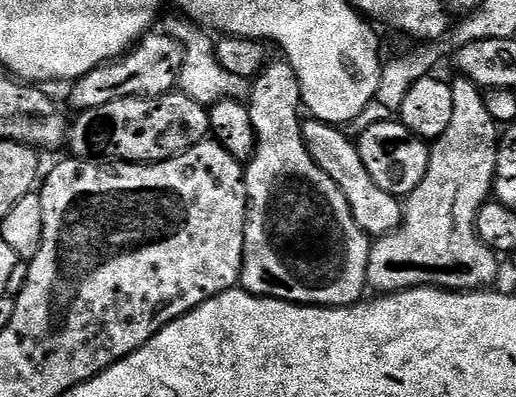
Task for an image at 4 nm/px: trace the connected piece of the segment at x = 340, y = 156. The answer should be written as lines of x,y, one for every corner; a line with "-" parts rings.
305,118
302,123
302,137
314,165
330,177
342,189
342,197
346,197
346,205
350,205
350,213
354,221
358,221
360,228
369,237
379,237
390,234
398,229
400,218
404,215
401,200
397,196
386,193
366,173
366,165
360,160
360,149
355,142
348,140
349,132
331,123
323,123
321,119

